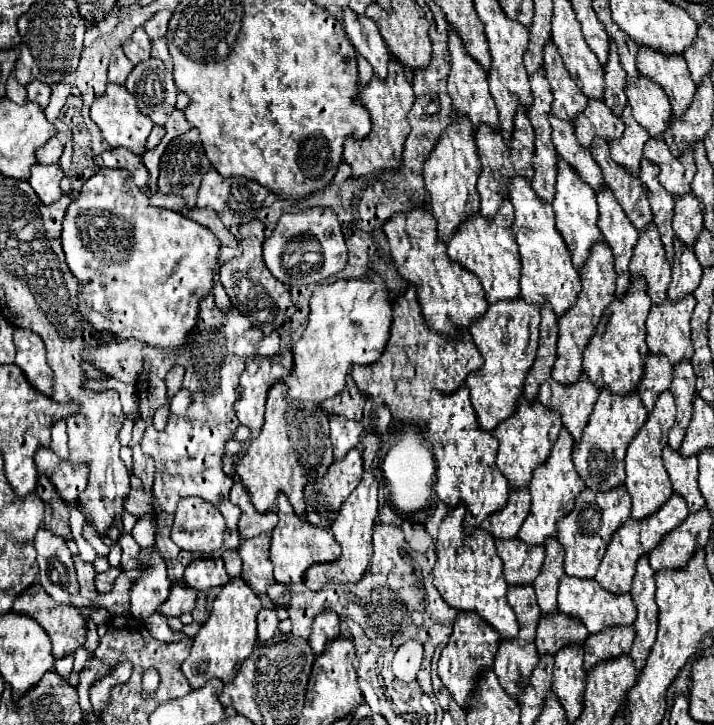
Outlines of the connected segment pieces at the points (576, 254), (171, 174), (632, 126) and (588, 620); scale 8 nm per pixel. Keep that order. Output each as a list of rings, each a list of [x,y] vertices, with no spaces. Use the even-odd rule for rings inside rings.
[[[557,156],[557,182],[555,182],[555,198],[553,198],[553,210],[557,218],[557,230],[561,232],[563,240],[567,242],[571,254],[573,254],[573,264],[579,270],[581,264],[585,262],[585,256],[589,256],[589,248],[595,242],[601,242],[601,230],[597,228],[597,200],[595,200],[595,190],[581,180],[579,172],[567,164],[561,156]]]
[[[191,128],[189,132],[173,138],[163,152],[159,192],[179,194],[185,198],[189,208],[195,208],[199,182],[209,168],[211,162],[205,156],[199,132]]]
[[[629,104],[625,106],[621,118],[625,122],[625,132],[621,138],[609,142],[611,156],[615,162],[621,162],[623,166],[631,168],[631,172],[637,172],[637,164],[643,154],[643,144],[645,144],[645,140],[649,140],[649,132],[645,128],[641,128],[641,124],[637,124],[637,120],[633,120]]]
[[[563,574],[559,580],[559,610],[569,616],[579,618],[591,634],[615,624],[633,624],[637,616],[637,608],[629,592],[617,596],[605,590],[595,578],[575,578],[569,574]]]

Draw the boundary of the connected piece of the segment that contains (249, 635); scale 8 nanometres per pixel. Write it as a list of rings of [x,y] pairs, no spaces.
[[[231,578],[221,586],[219,596],[213,600],[213,610],[207,622],[201,626],[197,636],[193,638],[193,648],[187,660],[181,662],[181,672],[187,676],[191,688],[201,688],[205,680],[219,678],[225,684],[233,680],[237,668],[253,652],[257,642],[257,612],[261,610],[259,596],[251,590],[251,586],[243,578]]]

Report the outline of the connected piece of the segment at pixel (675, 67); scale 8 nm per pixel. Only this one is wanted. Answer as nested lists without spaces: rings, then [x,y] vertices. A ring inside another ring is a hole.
[[[639,46],[637,70],[663,86],[673,106],[673,114],[681,116],[687,110],[695,92],[695,82],[681,54],[663,54],[649,46]]]

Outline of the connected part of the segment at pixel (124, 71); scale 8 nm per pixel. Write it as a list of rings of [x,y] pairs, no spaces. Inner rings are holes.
[[[115,48],[113,56],[111,56],[111,64],[109,64],[109,80],[115,82],[115,84],[123,84],[127,80],[127,76],[129,76],[131,68],[133,68],[133,64],[123,54],[123,50]]]

